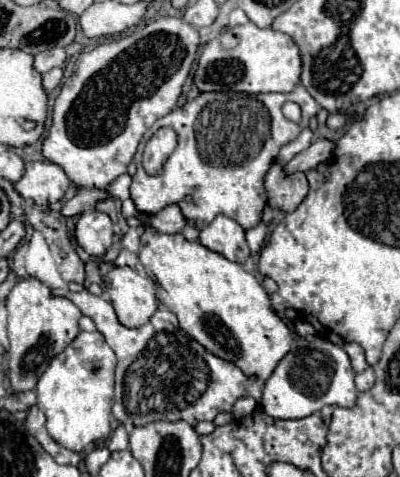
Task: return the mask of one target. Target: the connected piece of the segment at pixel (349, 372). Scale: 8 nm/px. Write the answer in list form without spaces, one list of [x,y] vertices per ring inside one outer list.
[[[316,338],[302,348],[294,348],[280,360],[280,364],[262,388],[262,398],[258,406],[272,418],[294,420],[320,412],[326,404],[350,408],[356,404],[356,396],[358,390],[354,386],[354,370],[350,366],[346,350],[332,344],[330,340]]]

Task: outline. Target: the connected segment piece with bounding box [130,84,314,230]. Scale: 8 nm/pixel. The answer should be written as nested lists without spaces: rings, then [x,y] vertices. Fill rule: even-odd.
[[[302,84],[288,94],[242,94],[242,92],[202,92],[192,102],[174,108],[170,114],[154,122],[144,134],[134,162],[138,172],[134,174],[130,194],[136,208],[144,214],[156,214],[158,210],[178,204],[184,218],[192,220],[198,230],[204,230],[218,214],[224,214],[238,222],[244,230],[254,228],[262,220],[266,206],[264,176],[272,166],[278,150],[294,140],[308,120],[314,116],[314,98]],[[284,102],[298,102],[302,108],[302,122],[294,124],[282,114]],[[158,128],[172,128],[178,134],[178,146],[170,154],[162,176],[148,176],[140,164],[144,144]]]

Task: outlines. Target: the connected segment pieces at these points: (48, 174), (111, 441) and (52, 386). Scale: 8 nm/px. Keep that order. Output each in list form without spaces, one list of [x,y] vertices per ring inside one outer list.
[[[26,162],[26,174],[16,182],[16,190],[24,198],[32,198],[34,204],[58,202],[70,186],[66,172],[50,162]]]
[[[118,426],[114,432],[112,432],[112,436],[108,438],[108,450],[110,452],[118,452],[118,450],[126,450],[128,448],[128,434],[126,434],[126,430],[122,428],[122,426]]]
[[[80,332],[64,352],[56,354],[46,368],[46,372],[40,376],[36,386],[38,396],[38,408],[46,416],[46,428],[48,434],[64,448],[82,452],[86,446],[98,440],[106,440],[110,434],[110,408],[114,400],[114,368],[116,368],[116,354],[106,344],[100,332]]]

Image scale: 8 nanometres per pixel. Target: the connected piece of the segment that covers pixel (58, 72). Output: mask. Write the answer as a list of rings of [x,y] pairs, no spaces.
[[[54,68],[54,70],[46,72],[46,74],[44,74],[44,88],[46,88],[48,92],[52,92],[52,90],[60,84],[62,74],[64,74],[64,70],[62,70],[62,68]]]

